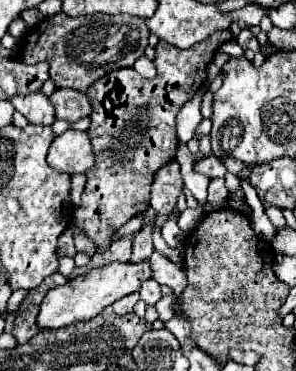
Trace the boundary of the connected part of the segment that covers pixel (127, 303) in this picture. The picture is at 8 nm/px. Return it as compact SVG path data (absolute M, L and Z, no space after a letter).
M132 293L132 295L126 295L126 297L118 299L116 303L112 303L114 313L130 313L130 311L132 311L132 307L136 305L136 301L138 301L138 299L140 299L140 295L138 295L138 293Z

